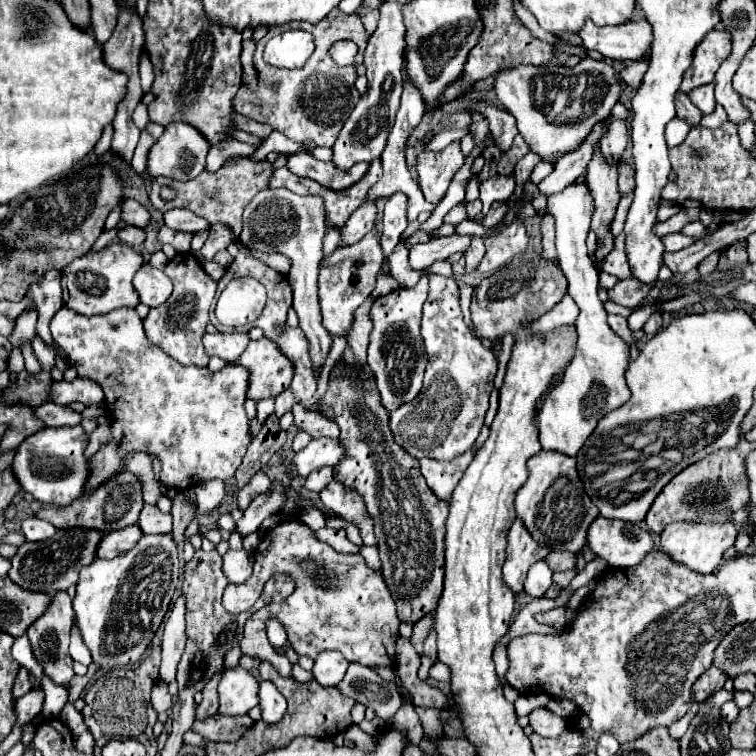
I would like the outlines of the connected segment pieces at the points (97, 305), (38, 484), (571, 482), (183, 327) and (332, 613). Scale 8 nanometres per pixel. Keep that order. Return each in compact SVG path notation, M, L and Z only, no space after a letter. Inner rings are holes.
M110 243L98 253L86 253L76 257L62 271L64 281L64 303L76 313L100 315L110 313L120 307L136 307L140 301L132 289L132 277L142 267L142 255L136 253L130 245Z
M80 425L52 427L52 429L44 427L20 443L20 447L16 449L16 455L14 455L12 473L14 473L16 481L20 483L20 487L24 491L32 493L34 499L48 501L52 505L70 505L74 499L80 497L80 489L84 489L84 477L88 477L88 459L84 457L86 443L88 443L88 435L84 433L84 429Z
M540 451L528 461L530 477L524 489L516 493L516 513L528 525L532 537L548 545L552 551L576 553L584 547L584 537L588 525L598 515L596 505L586 497L582 481L576 471L576 459L564 457L560 453Z
M178 253L166 267L164 273L170 277L174 283L174 293L170 299L156 307L150 309L150 313L144 319L144 329L148 339L158 345L164 353L180 361L182 365L196 365L196 367L206 367L208 357L204 357L204 345L202 345L202 335L206 333L208 325L208 309L216 293L216 283L212 277L202 269L202 265L196 261L192 253Z
M286 519L280 525L276 525L272 531L268 531L262 537L260 547L254 551L254 573L248 581L240 584L228 585L228 589L224 591L222 597L223 607L230 613L241 613L250 609L262 594L264 583L274 575L274 573L288 573L296 579L296 591L284 599L284 603L270 603L262 609L258 609L254 615L250 615L250 619L246 621L246 631L244 631L244 639L240 643L243 656L239 665L250 671L254 665L254 661L267 661L271 663L282 677L292 676L292 663L289 659L275 652L268 637L264 633L264 617L280 617L280 621L286 627L288 633L288 643L292 645L292 649L298 655L306 655L316 659L318 653L326 651L326 649L334 649L340 651L350 663L360 663L360 665L384 665L384 667L394 667L396 665L396 639L398 639L398 625L400 619L396 615L396 603L388 591L388 587L384 585L384 579L378 571L372 571L362 555L340 555L336 553L330 545L324 545L322 541L318 541L312 533L310 527L306 527L302 521L298 519Z

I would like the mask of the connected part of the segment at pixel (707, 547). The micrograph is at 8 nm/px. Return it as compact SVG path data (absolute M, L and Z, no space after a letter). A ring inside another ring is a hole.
M672 523L660 533L660 549L676 563L686 565L694 573L712 573L722 561L722 553L734 545L736 527L732 523L724 525L704 525L704 523Z

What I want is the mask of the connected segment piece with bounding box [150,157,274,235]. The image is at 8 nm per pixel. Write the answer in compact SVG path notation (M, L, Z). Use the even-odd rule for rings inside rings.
M234 157L234 159L228 159L216 173L202 171L196 179L186 181L186 183L176 181L176 179L156 177L152 181L150 201L162 213L168 211L168 209L172 209L172 207L186 207L186 209L194 211L196 215L204 217L208 223L224 223L226 227L230 227L230 231L234 235L240 235L244 207L252 201L252 197L256 193L260 193L260 191L264 191L268 187L268 181L270 181L272 173L274 173L274 169L272 169L272 163L268 159L252 161L248 157ZM162 185L172 185L178 191L178 197L174 201L162 201L160 199L160 187Z

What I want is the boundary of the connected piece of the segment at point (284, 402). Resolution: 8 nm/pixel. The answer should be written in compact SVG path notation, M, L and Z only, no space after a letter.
M286 389L284 393L280 393L280 397L276 397L276 415L278 417L282 417L286 411L290 411L292 409L292 405L294 405L296 401L292 401L292 391L290 389Z

